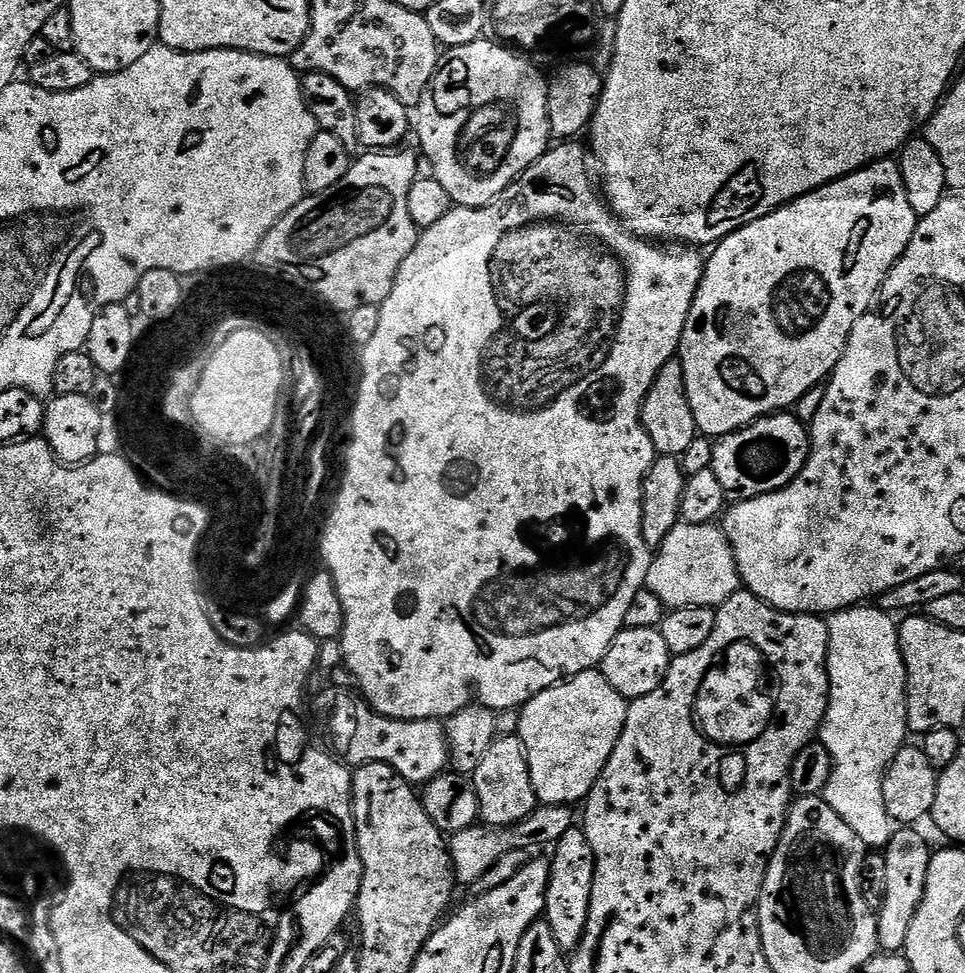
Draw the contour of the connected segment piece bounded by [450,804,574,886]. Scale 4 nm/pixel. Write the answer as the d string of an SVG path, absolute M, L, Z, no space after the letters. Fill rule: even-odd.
M559 804L557 808L547 806L537 807L535 812L517 824L509 824L499 828L490 828L483 822L477 822L472 827L461 832L451 833L450 851L452 854L452 867L456 873L457 885L475 886L478 878L482 878L488 870L494 866L510 850L533 850L532 848L544 848L554 846L574 826L572 820L573 809L567 804Z

